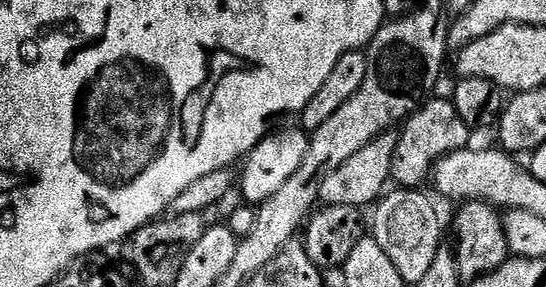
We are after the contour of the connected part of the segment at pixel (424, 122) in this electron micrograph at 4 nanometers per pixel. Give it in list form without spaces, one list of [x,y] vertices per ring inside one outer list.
[[[434,99],[423,102],[422,106],[401,124],[397,132],[398,144],[392,157],[390,179],[399,188],[418,189],[422,182],[431,178],[434,166],[453,151],[464,151],[471,146],[472,128],[464,125],[460,113],[456,113],[456,105],[449,99]]]

